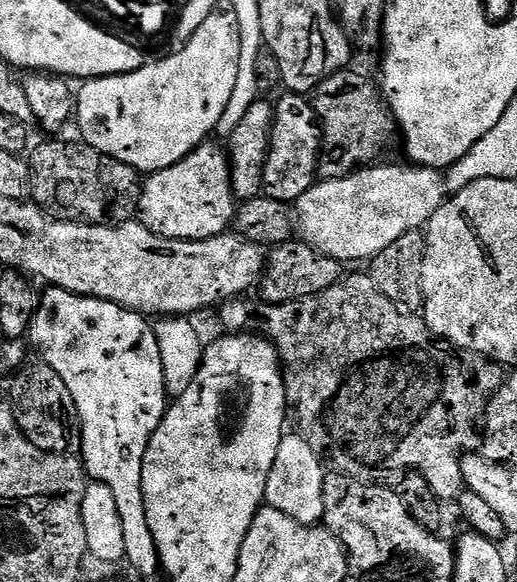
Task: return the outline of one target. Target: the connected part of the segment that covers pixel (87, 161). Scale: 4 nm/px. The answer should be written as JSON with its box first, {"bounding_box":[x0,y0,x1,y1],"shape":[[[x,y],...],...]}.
{"bounding_box":[26,141,142,223],"shape":[[[83,141],[76,143],[40,143],[26,155],[28,185],[31,202],[48,212],[54,219],[68,219],[72,223],[107,223],[128,221],[137,214],[142,190],[141,172],[130,165],[94,149]]]}

